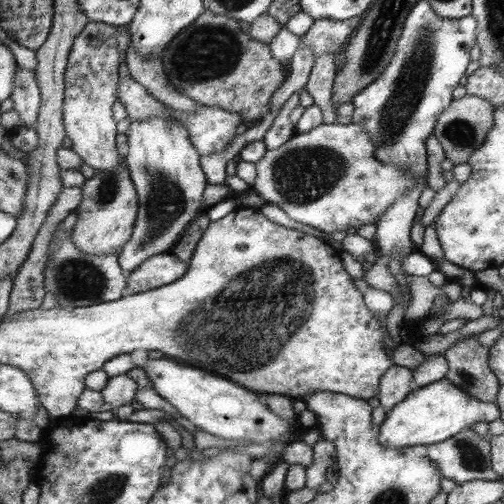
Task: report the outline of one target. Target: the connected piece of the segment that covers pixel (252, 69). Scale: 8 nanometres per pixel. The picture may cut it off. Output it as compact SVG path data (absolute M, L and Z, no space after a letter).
M205 10L196 21L169 42L161 59L167 79L176 90L188 95L200 105L210 105L241 114L246 125L252 126L268 116L272 109L271 98L288 79L288 71L284 63L274 57L268 43L254 39L242 31L240 26L240 22L234 18Z

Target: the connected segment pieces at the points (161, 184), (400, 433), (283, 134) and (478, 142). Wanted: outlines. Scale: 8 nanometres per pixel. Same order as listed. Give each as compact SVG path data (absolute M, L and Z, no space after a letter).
M159 114L148 120L131 121L127 136L128 151L123 154L124 164L129 168L129 174L137 188L140 209L132 237L121 246L119 252L120 265L126 275L134 273L142 262L148 261L155 254L170 253L194 219L206 210L204 195L208 188L206 176L200 168L201 154L190 140L189 130L182 126L181 122L167 118L165 114Z
M449 380L436 381L428 386L413 390L392 410L386 413L382 422L380 441L389 448L426 446L438 444L453 437L462 430L469 429L476 422L491 423L501 418L501 409L496 402L480 402L454 386Z
M301 89L286 100L286 104L282 105L278 116L276 116L274 122L272 122L272 126L264 135L263 142L268 150L282 147L282 144L286 144L296 134L295 124L291 122L290 115L299 104L300 91Z
M466 95L452 104L440 115L433 133L435 139L441 144L448 160L454 165L467 163L474 152L485 144L490 129L494 126L494 111L496 107L489 99Z

